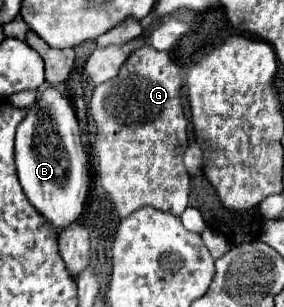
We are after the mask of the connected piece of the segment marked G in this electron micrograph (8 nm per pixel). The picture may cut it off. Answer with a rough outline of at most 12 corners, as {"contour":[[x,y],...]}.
{"contour":[[151,45],[97,85],[99,179],[121,219],[181,215],[179,67]]}

